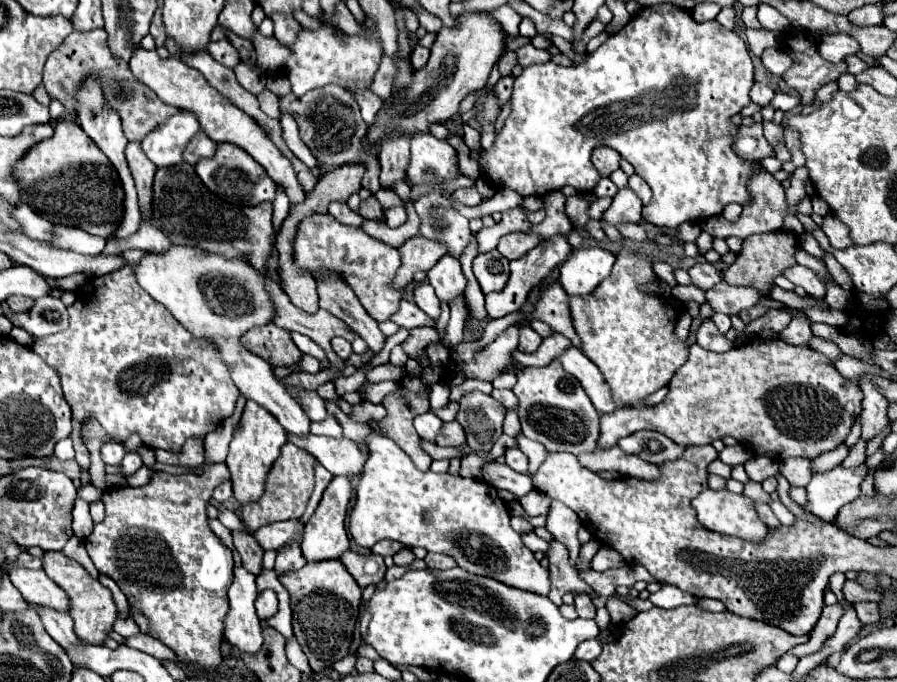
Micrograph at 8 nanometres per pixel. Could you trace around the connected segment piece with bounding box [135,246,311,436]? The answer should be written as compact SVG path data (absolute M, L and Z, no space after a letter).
M173 246L165 254L147 254L135 268L135 274L143 290L167 306L167 310L187 330L191 330L195 338L207 336L219 346L221 358L225 364L229 364L231 378L243 396L255 400L271 414L275 414L275 418L289 434L309 434L309 418L287 394L287 390L275 380L273 368L257 354L245 350L239 342L239 338L249 328L273 320L273 304L263 290L263 278L259 278L259 272L255 272L247 260L229 260L219 254L201 252L199 248Z

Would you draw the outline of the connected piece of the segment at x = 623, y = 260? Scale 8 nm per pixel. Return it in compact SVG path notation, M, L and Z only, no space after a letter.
M623 246L617 252L617 262L611 274L601 282L601 286L597 286L591 294L587 294L587 298L583 296L569 298L571 320L577 336L581 338L581 350L601 370L605 382L611 388L611 398L615 400L617 408L647 408L643 402L653 392L667 386L677 368L683 366L683 362L687 362L689 358L687 340L675 336L675 324L681 318L681 314L687 312L687 308L681 302L681 310L677 310L673 298L645 290L653 282L657 282L657 276L653 272L651 260L647 256L641 256L637 248Z

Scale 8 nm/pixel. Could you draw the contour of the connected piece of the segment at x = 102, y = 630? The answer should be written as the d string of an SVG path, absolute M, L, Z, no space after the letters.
M45 552L43 570L69 596L69 616L75 622L75 634L87 644L103 644L117 620L117 606L113 602L111 590L105 588L99 580L91 578L91 574L83 570L83 566L79 566L75 560L65 558L61 552Z

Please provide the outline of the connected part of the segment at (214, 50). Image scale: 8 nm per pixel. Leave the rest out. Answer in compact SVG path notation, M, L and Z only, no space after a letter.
M221 40L221 42L211 42L207 46L207 50L213 54L213 58L217 62L221 62L227 68L235 68L239 64L239 54L237 50L231 46L229 40Z

